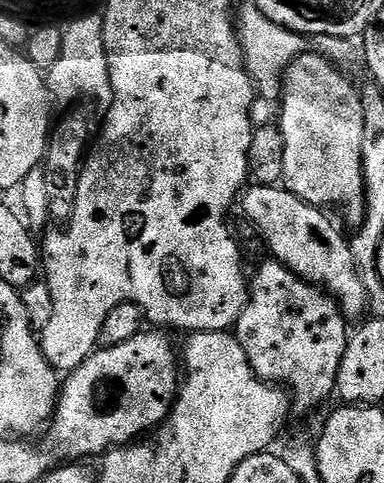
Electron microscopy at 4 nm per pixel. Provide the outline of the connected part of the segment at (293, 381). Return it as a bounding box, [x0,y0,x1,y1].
[234,261,350,410]

